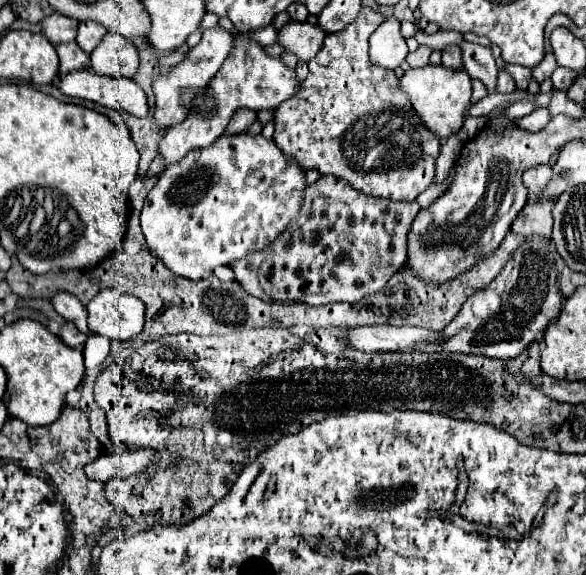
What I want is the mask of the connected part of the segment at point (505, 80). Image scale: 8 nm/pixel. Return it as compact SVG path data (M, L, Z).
M499 70L499 76L497 76L497 92L499 94L511 94L515 90L515 82L511 78L511 74L507 74L507 70Z

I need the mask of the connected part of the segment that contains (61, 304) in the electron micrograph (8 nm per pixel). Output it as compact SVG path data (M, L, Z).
M57 292L53 298L51 298L51 304L55 306L55 310L65 318L65 320L71 320L83 334L93 334L87 326L87 310L83 308L83 304L79 300L75 300L75 296L71 294L61 294Z

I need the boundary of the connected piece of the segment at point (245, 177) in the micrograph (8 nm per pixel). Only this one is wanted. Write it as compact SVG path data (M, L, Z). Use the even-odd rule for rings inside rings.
M261 134L219 136L207 148L191 150L181 162L169 164L153 190L147 194L141 210L141 228L147 244L163 264L189 280L203 280L217 266L227 266L251 252L269 246L297 216L305 198L305 170L295 158L285 156L275 140L265 140Z

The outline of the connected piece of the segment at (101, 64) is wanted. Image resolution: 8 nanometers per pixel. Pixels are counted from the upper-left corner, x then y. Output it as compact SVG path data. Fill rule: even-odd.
M109 32L91 52L91 70L103 76L131 78L137 70L137 64L137 48L115 32Z

